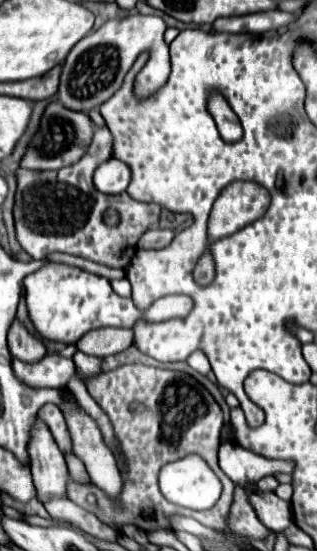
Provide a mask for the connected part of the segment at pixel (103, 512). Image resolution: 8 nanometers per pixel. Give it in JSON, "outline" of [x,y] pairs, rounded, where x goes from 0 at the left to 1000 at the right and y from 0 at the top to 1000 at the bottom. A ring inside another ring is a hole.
{"outline":[[[394,661],[394,664],[375,664],[363,672],[319,675],[319,682],[287,682],[268,697],[274,697],[274,708],[293,719],[293,726],[344,751],[350,770],[363,777],[363,788],[375,795],[382,817],[388,817],[388,824],[401,831],[407,853],[401,853],[401,860],[388,860],[388,871],[394,871],[394,886],[388,886],[388,897],[382,897],[388,922],[375,922],[363,911],[350,911],[306,882],[293,882],[293,878],[287,882],[256,882],[256,878],[243,878],[230,871],[218,871],[218,886],[211,886],[218,907],[230,907],[237,915],[262,918],[268,926],[287,926],[293,933],[312,936],[319,947],[344,951],[363,962],[382,951],[426,951],[432,958],[445,958],[457,966],[476,966],[476,962],[495,962],[495,958],[533,958],[533,944],[527,940],[539,933],[603,936],[603,940],[628,944],[634,951],[647,951],[659,958],[710,962],[716,958],[716,940],[710,936],[722,933],[722,918],[729,918],[729,904],[735,904],[735,875],[722,868],[697,871],[703,897],[697,897],[691,911],[672,922],[628,926],[628,929],[552,918],[533,907],[521,907],[508,889],[502,889],[502,875],[495,875],[502,853],[508,853],[514,842],[527,842],[539,835],[584,831],[590,824],[628,824],[666,849],[691,846],[685,842],[685,813],[691,813],[691,784],[697,784],[697,773],[703,773],[703,748],[697,748],[697,737],[653,711],[653,704],[640,697],[628,697],[609,682],[584,679],[584,675],[552,675],[552,672],[521,672],[521,668],[457,664],[457,661]],[[281,893],[293,893],[306,900],[306,918],[287,918],[287,915],[268,911]]]}

